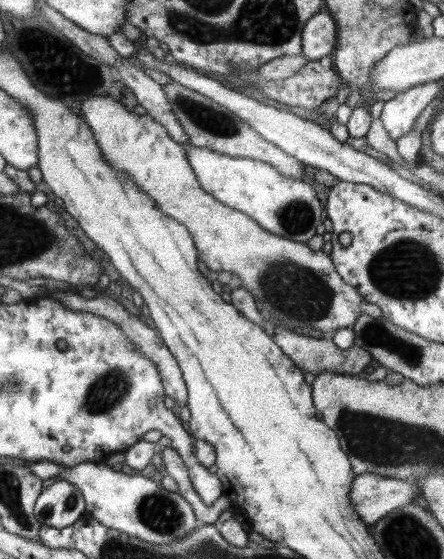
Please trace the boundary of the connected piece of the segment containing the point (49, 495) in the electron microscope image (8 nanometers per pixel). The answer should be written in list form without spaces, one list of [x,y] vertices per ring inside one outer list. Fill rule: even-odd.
[[[56,481],[42,488],[34,506],[34,515],[42,525],[62,529],[74,526],[77,521],[86,513],[83,494],[68,481]]]

